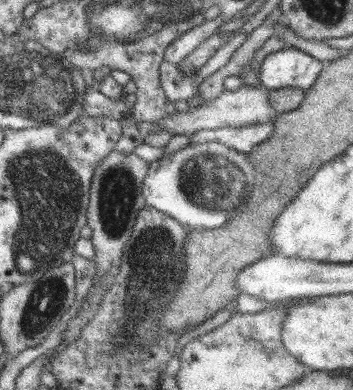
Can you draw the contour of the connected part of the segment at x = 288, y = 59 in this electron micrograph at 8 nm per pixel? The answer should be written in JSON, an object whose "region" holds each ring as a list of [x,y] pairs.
{"region":[[[297,48],[279,49],[263,58],[259,67],[259,84],[267,90],[298,87],[305,91],[324,64]]]}

